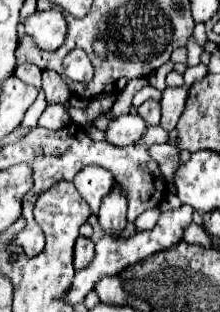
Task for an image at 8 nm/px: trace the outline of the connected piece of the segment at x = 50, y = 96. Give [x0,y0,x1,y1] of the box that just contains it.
[43,70,67,104]

